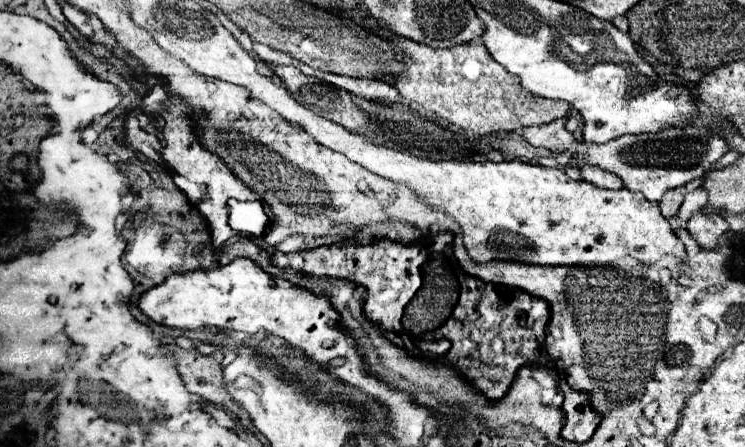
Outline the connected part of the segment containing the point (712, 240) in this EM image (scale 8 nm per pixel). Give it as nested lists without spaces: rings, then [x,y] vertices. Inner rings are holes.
[[[701,210],[691,216],[691,220],[687,222],[687,230],[699,242],[701,248],[711,250],[717,246],[719,238],[729,232],[729,224],[721,216],[707,214]]]

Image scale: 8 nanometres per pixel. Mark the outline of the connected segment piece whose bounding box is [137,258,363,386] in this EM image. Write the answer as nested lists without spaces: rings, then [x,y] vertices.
[[[237,258],[231,264],[215,268],[215,270],[173,274],[165,282],[143,292],[137,298],[137,306],[149,320],[153,320],[155,324],[167,326],[167,328],[179,328],[179,330],[217,328],[217,332],[223,332],[223,334],[245,332],[249,336],[255,336],[259,330],[265,330],[267,336],[275,336],[275,338],[283,340],[283,344],[287,348],[301,350],[311,362],[327,364],[329,360],[343,358],[343,366],[337,366],[329,372],[339,372],[339,378],[335,378],[335,380],[345,386],[355,386],[355,370],[359,370],[363,374],[361,354],[355,350],[353,338],[341,332],[339,314],[333,310],[329,298],[327,296],[315,298],[315,294],[301,290],[283,278],[273,278],[273,276],[265,274],[253,260],[247,260],[247,258]]]

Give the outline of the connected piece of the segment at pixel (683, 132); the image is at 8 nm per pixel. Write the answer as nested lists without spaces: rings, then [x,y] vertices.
[[[567,118],[553,120],[539,128],[525,128],[521,138],[533,148],[543,148],[553,154],[569,152],[577,166],[593,164],[607,172],[613,172],[623,180],[627,190],[639,190],[649,200],[659,200],[667,190],[681,188],[687,182],[705,176],[719,158],[729,150],[727,140],[707,126],[687,126],[687,128],[665,128],[661,132],[649,132],[641,136],[621,136],[607,144],[585,144],[575,140],[573,132],[565,130]]]

